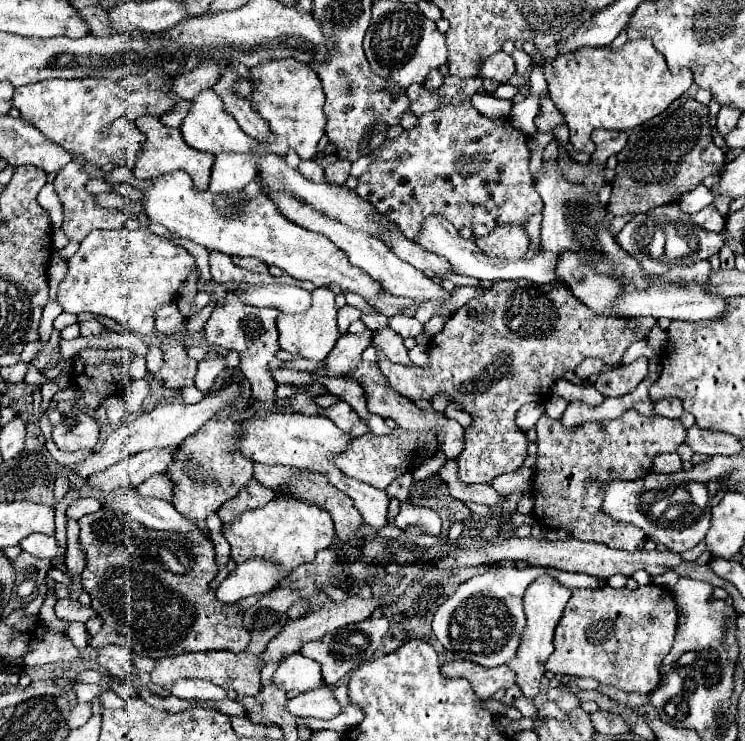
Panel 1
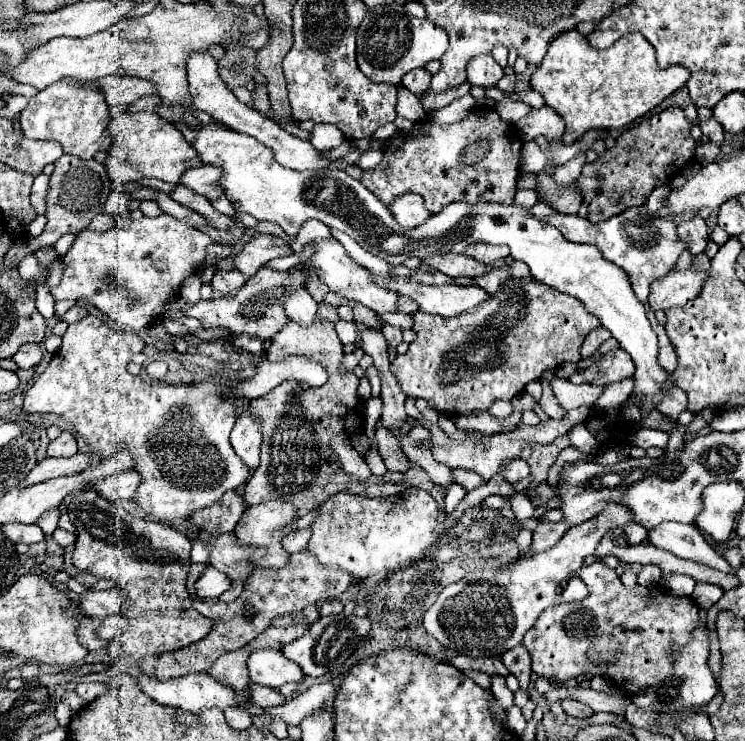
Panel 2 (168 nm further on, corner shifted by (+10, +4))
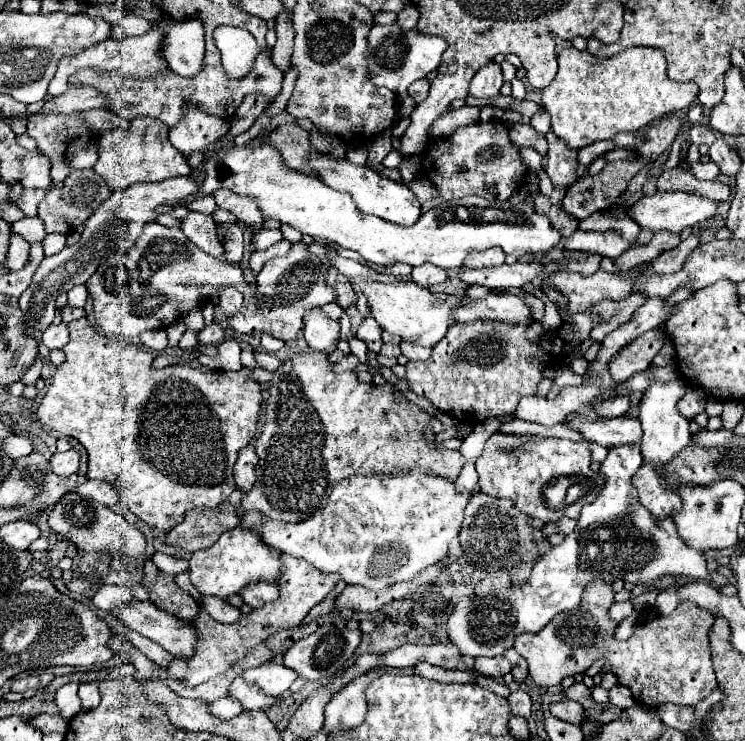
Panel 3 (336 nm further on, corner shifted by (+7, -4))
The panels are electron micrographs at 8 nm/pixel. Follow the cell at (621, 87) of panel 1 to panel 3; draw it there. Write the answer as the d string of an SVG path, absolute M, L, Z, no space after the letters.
M575 47L559 53L559 71L555 79L541 91L543 107L551 115L551 129L557 137L565 139L569 147L581 149L601 139L613 139L621 131L639 131L649 125L653 119L659 119L667 113L687 109L697 93L697 83L677 83L671 81L665 73L665 53L655 47L629 47L621 55L599 59L589 55L589 51L577 51Z

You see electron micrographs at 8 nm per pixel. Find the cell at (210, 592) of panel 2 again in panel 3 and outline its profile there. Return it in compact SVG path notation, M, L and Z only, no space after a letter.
M235 527L227 533L223 533L215 545L209 549L195 551L189 559L189 575L191 583L199 589L201 595L215 595L219 599L227 599L229 595L235 595L243 591L247 585L259 581L272 582L277 585L281 577L281 559L283 553L273 555L273 547L261 541L261 537L253 531L245 531L241 527Z

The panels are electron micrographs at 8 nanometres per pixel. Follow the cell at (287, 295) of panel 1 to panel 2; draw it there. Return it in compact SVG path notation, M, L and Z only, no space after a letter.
M298 287L296 291L288 293L282 307L286 315L300 325L308 325L318 313L318 303L310 297L310 293L304 287Z

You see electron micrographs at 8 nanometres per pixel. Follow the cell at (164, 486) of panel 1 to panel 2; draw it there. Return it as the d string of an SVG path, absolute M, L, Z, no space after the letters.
M126 471L126 473L112 475L110 479L102 479L102 483L98 483L98 489L94 491L102 497L108 497L114 503L122 503L134 497L140 483L142 477L138 475L138 471Z

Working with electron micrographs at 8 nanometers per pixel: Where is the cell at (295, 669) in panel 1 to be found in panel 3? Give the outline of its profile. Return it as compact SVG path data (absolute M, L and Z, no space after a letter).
M267 661L255 669L243 671L243 679L249 685L257 685L261 691L265 691L265 695L281 697L281 693L287 691L291 687L291 683L297 679L297 673L293 673L291 669L287 669L281 663Z

